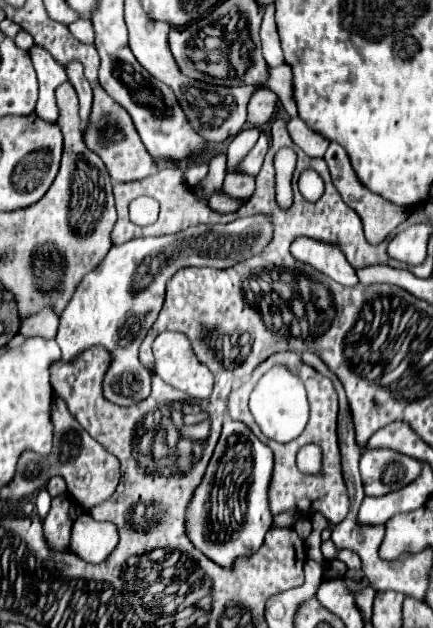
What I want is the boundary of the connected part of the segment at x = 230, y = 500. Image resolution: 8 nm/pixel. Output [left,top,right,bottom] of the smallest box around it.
[186,420,274,570]

